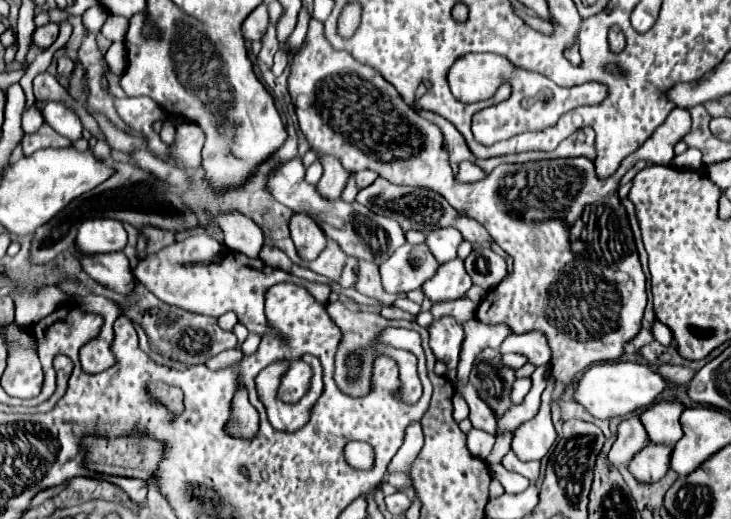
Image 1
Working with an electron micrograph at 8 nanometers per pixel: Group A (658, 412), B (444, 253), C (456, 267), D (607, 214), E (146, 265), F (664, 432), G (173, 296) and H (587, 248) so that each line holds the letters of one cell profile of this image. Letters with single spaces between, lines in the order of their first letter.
A F
B
C
D H
E G

